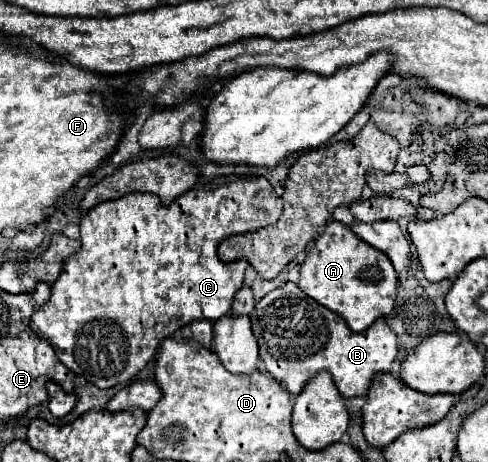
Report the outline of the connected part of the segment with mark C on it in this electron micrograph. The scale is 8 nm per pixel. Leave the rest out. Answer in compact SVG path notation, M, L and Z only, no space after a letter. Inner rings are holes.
M266 178L230 182L222 186L198 186L172 204L160 204L154 194L126 194L118 200L90 208L80 222L82 248L64 262L64 270L52 284L50 300L40 306L30 328L50 342L58 360L74 374L84 376L98 388L112 388L130 382L156 354L160 340L172 336L194 320L218 320L230 312L234 294L242 288L248 262L244 259L226 264L218 258L218 244L230 234L244 234L266 228L280 218L280 196Z

